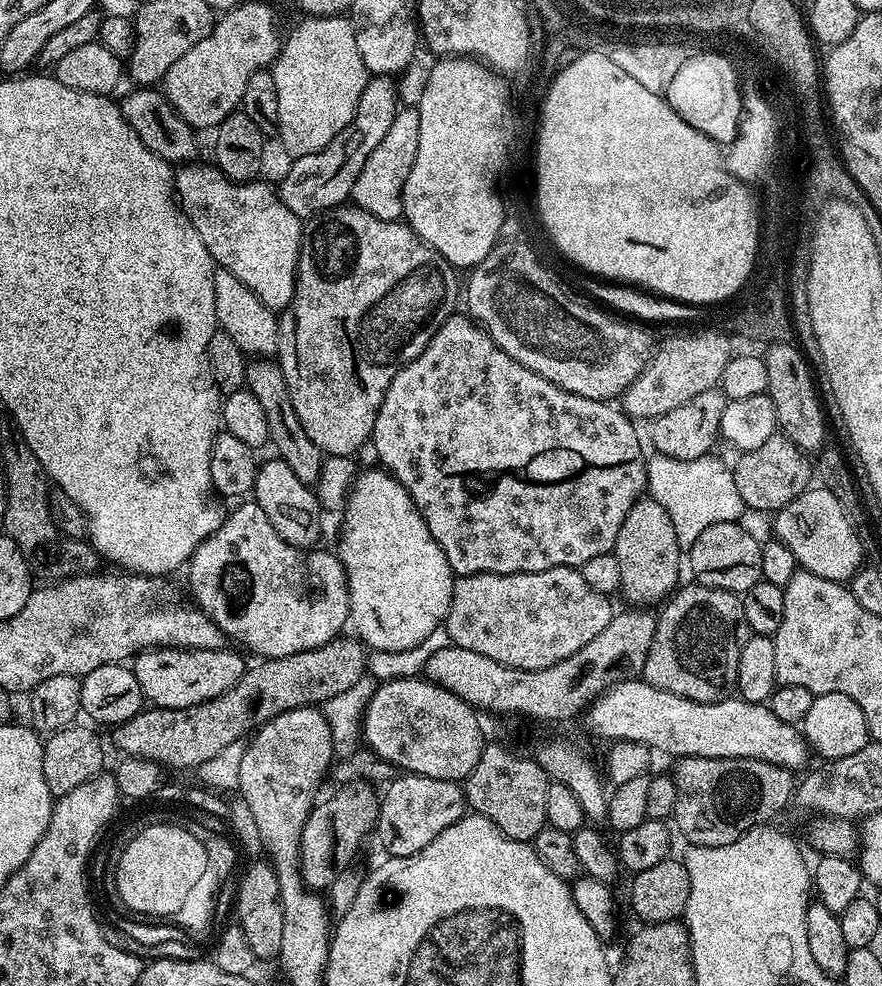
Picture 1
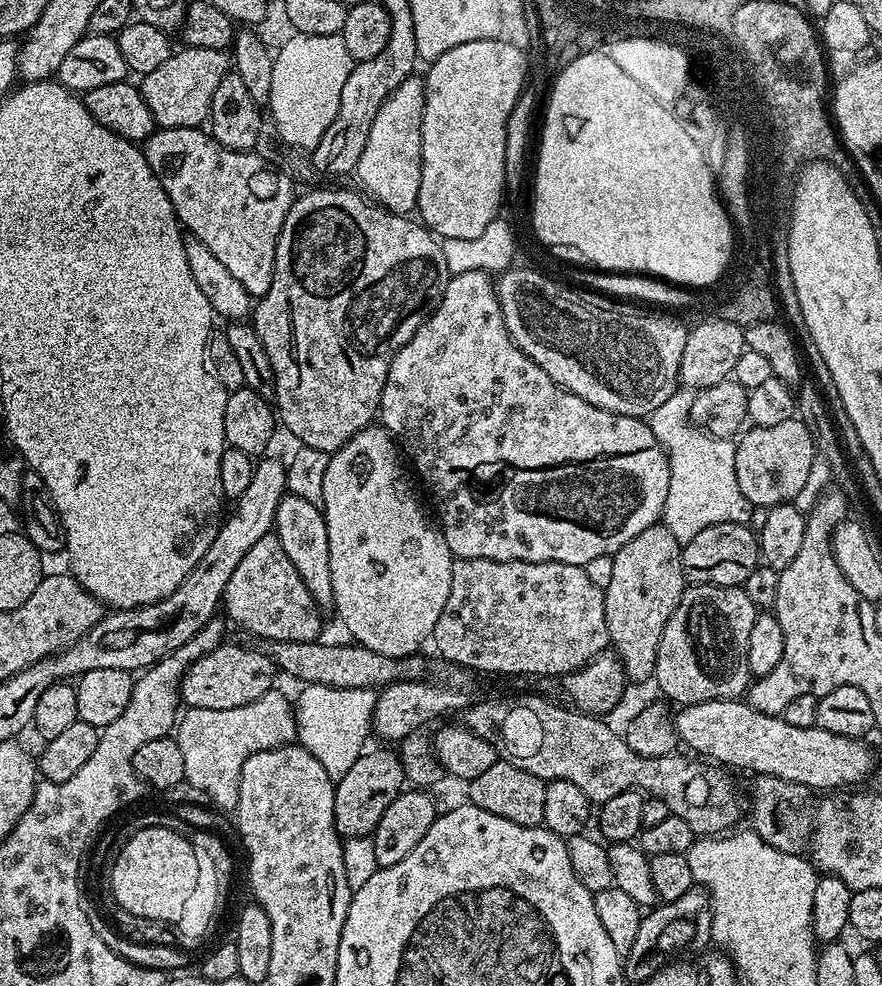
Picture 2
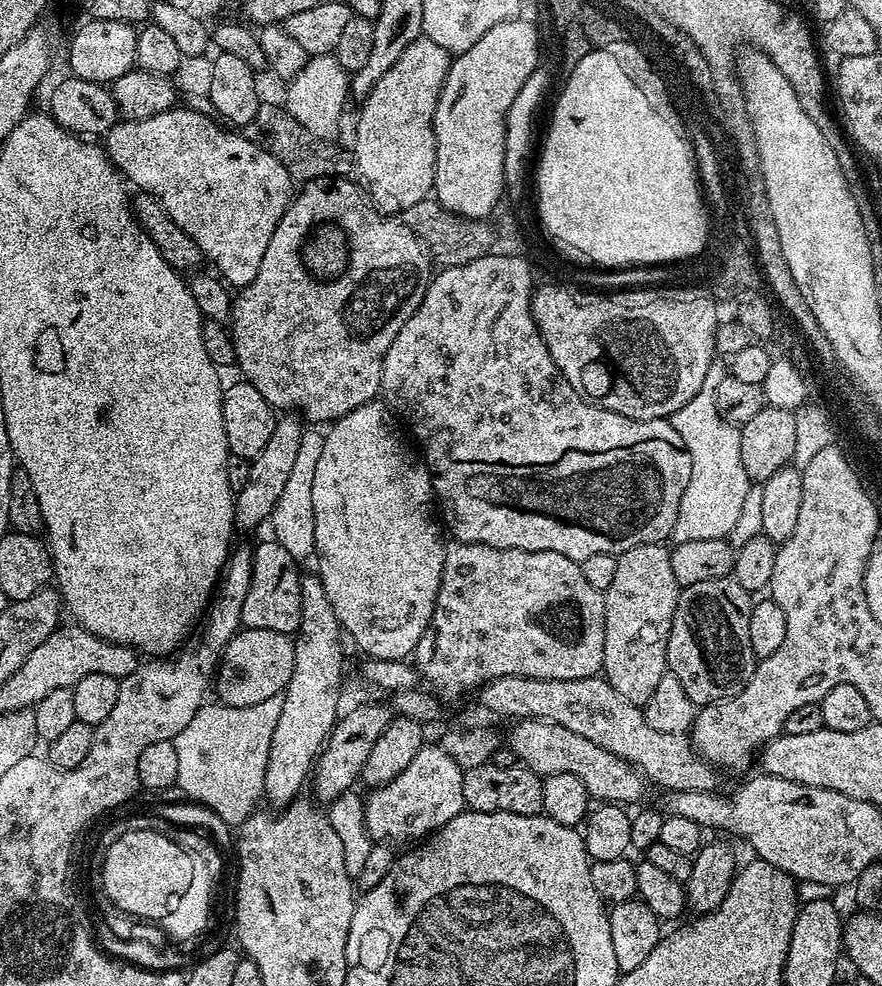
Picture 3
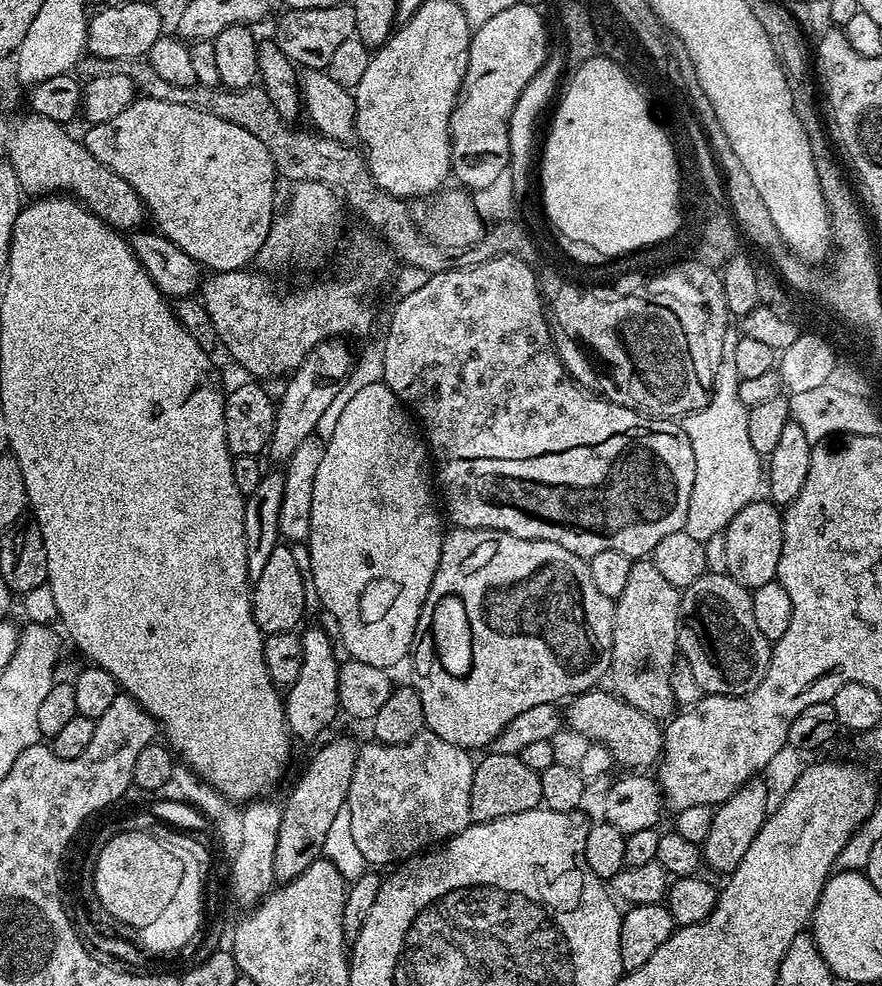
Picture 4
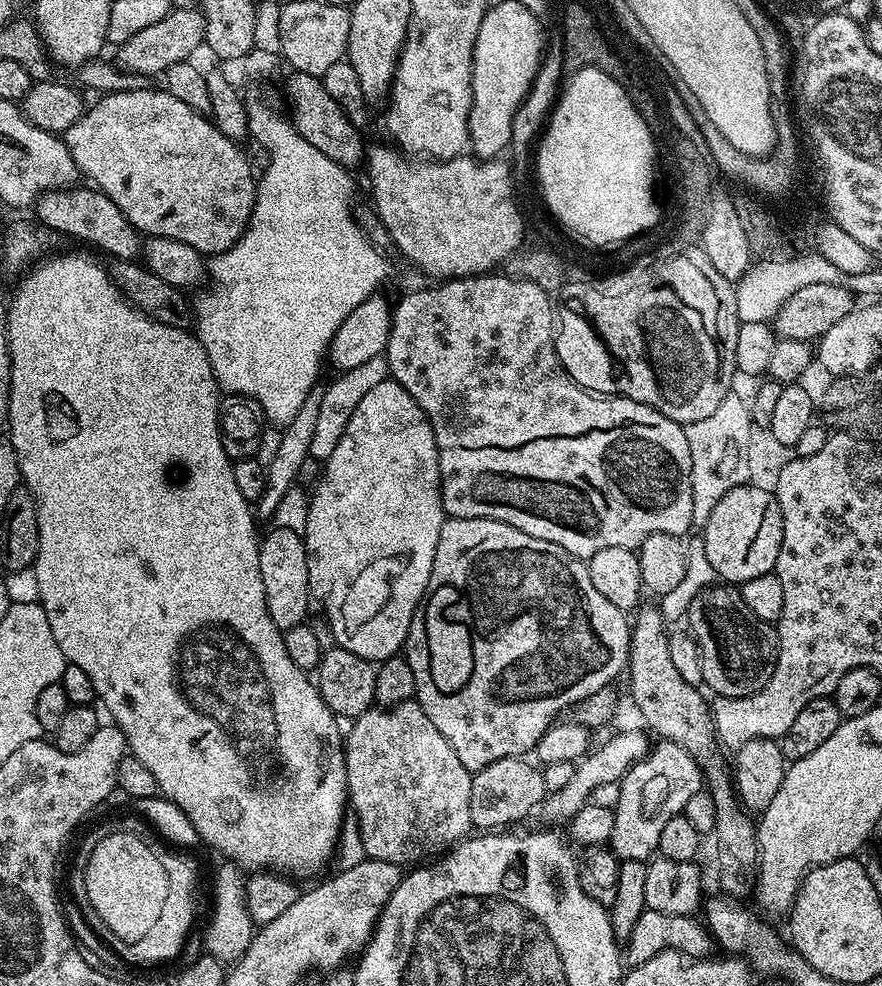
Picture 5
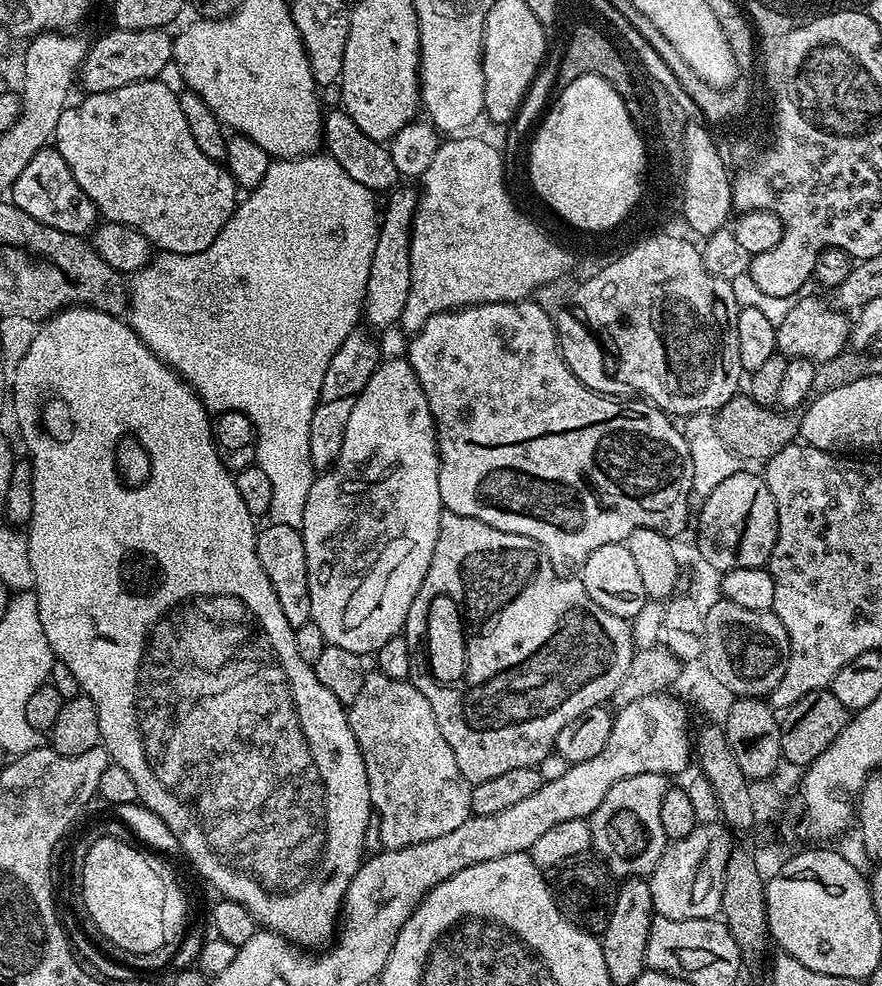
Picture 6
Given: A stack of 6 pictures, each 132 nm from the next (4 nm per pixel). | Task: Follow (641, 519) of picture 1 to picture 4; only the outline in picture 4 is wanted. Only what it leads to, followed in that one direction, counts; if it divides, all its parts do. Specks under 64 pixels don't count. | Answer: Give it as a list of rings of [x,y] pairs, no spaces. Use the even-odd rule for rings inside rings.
[[[640,558],[632,565],[626,590],[622,590],[622,594],[614,602],[616,609],[610,669],[610,680],[616,683],[614,692],[630,706],[648,713],[657,722],[667,721],[678,708],[674,686],[670,686],[670,670],[678,655],[676,635],[680,629],[681,595],[681,589],[670,586],[670,582],[666,582],[666,578],[658,570],[658,566],[652,564],[651,559]]]

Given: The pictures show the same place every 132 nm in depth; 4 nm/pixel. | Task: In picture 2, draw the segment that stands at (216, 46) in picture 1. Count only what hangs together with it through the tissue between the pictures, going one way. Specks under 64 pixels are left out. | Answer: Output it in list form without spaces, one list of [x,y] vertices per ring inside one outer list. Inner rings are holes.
[[[187,46],[181,47],[181,49],[181,52],[180,49],[173,51],[172,56],[166,58],[166,62],[162,62],[162,66],[158,66],[158,70],[143,73],[141,80],[144,81],[139,81],[138,84],[140,93],[144,95],[146,106],[150,108],[153,121],[160,128],[201,127],[209,119],[214,90],[218,90],[218,82],[222,82],[222,78],[230,71],[230,56],[227,51],[219,52],[209,48],[190,48]]]

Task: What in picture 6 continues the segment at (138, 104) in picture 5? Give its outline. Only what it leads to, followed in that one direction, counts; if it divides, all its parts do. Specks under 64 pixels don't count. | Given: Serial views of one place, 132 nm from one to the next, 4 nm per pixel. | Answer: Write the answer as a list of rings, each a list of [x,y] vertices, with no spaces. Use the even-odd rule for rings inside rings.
[[[160,78],[143,80],[130,86],[118,86],[118,90],[85,95],[81,104],[73,103],[58,118],[54,147],[66,158],[74,182],[82,186],[107,223],[130,226],[146,234],[153,249],[161,253],[198,254],[218,238],[222,226],[226,226],[234,214],[238,185],[227,167],[206,158],[206,154],[194,146],[177,89],[162,81]]]

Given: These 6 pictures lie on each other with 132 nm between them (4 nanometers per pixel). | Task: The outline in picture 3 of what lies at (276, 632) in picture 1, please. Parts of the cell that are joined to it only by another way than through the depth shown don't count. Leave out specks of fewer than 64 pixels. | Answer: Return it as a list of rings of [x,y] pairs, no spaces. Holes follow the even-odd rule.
[[[273,538],[255,545],[252,557],[254,570],[250,582],[250,594],[242,602],[241,625],[258,630],[278,630],[289,634],[300,627],[300,578],[298,562],[286,552],[285,547]]]

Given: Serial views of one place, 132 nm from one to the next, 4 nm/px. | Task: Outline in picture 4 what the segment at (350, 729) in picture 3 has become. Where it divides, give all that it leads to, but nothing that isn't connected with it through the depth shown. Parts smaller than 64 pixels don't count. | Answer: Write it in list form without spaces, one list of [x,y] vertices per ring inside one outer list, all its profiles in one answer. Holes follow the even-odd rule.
[[[336,736],[329,744],[322,745],[313,754],[312,761],[305,766],[300,781],[293,786],[292,793],[288,796],[288,801],[283,801],[272,866],[272,874],[277,881],[287,882],[298,878],[302,870],[321,859],[326,833],[330,831],[338,810],[347,805],[357,751],[357,741],[352,741],[348,736]]]

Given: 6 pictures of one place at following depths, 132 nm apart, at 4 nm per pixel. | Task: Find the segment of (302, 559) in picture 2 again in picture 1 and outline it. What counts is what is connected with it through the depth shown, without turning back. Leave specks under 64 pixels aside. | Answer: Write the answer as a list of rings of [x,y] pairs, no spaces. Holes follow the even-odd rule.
[[[271,458],[256,469],[256,486],[254,489],[254,503],[266,510],[266,518],[270,518],[270,526],[278,530],[278,534],[295,548],[311,549],[312,544],[320,536],[320,516],[322,509],[316,499],[316,493],[309,485],[297,478],[294,470],[286,466],[286,462],[279,458]]]

